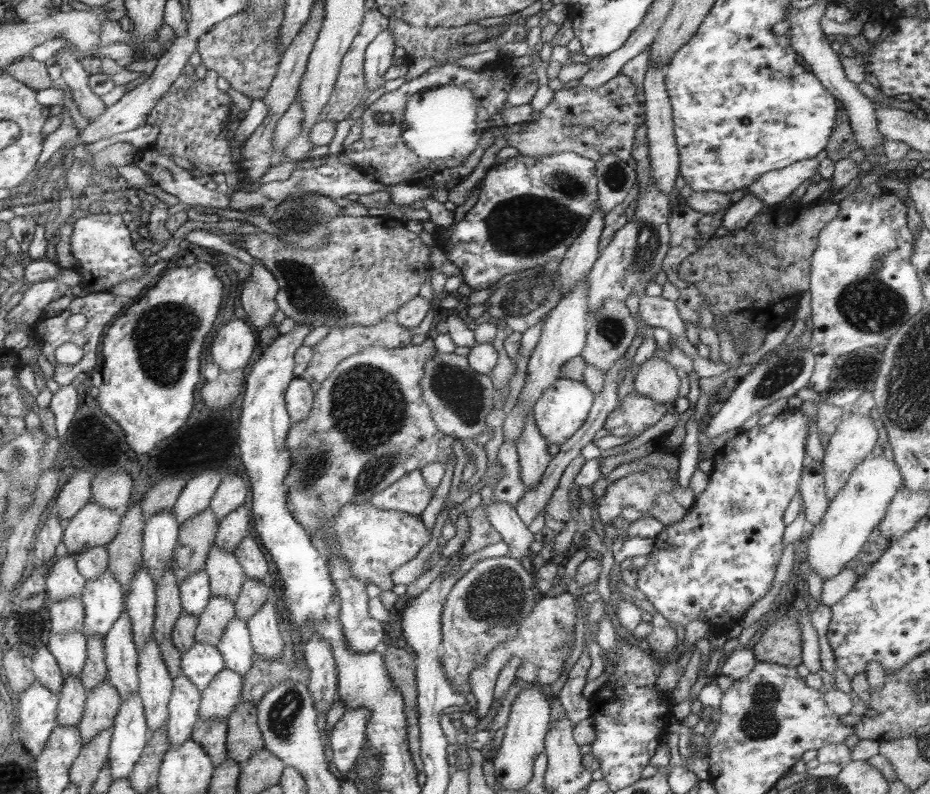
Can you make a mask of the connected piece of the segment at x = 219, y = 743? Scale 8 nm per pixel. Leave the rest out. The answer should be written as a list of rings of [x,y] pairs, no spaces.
[[[199,718],[196,721],[191,739],[197,742],[206,752],[206,755],[212,759],[214,767],[218,767],[226,761],[226,718],[223,718],[223,720],[202,720]]]

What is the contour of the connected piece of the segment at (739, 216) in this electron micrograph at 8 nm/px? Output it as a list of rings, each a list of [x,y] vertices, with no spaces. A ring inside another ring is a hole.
[[[749,193],[737,195],[731,206],[726,210],[721,226],[724,226],[730,232],[744,229],[758,216],[764,206],[766,204],[762,203],[762,200],[754,197],[754,195]]]

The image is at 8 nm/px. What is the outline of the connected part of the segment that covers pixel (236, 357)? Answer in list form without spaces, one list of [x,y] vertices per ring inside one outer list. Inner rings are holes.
[[[236,318],[228,322],[218,330],[218,336],[212,340],[210,359],[224,372],[245,368],[254,356],[257,334],[246,320]]]

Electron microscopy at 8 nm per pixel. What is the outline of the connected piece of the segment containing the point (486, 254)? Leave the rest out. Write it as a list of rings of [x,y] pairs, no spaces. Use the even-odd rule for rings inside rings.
[[[572,152],[538,159],[517,155],[488,171],[479,189],[478,202],[462,221],[437,227],[436,232],[429,236],[430,241],[440,245],[447,259],[462,271],[464,282],[471,290],[488,289],[508,274],[530,270],[549,260],[563,258],[576,237],[582,234],[599,204],[596,162]]]

